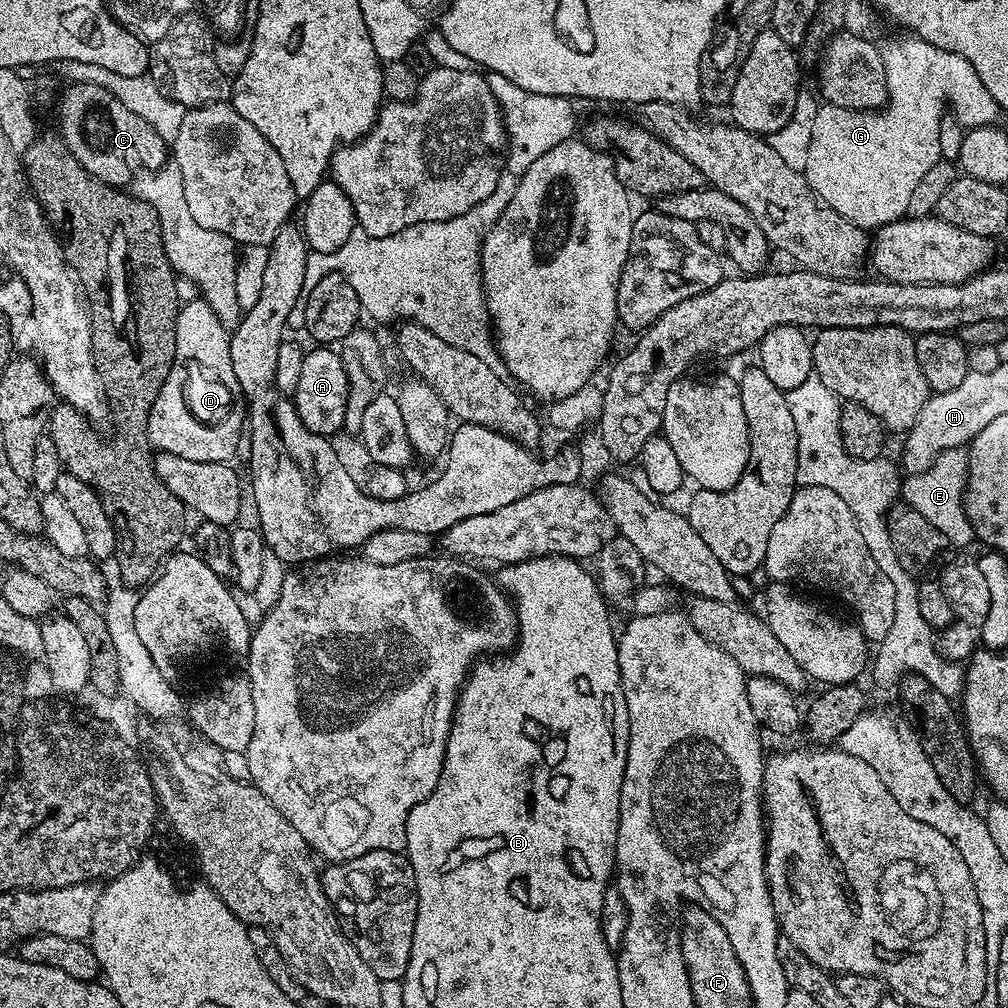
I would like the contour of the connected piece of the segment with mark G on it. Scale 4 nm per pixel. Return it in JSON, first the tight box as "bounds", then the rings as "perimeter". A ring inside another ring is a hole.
{"bounds":[802,34,998,230],"perimeter":[[[915,34],[900,36],[882,44],[880,53],[886,66],[888,103],[883,110],[859,112],[824,102],[818,114],[814,114],[814,130],[810,133],[810,154],[806,154],[806,166],[802,170],[816,197],[829,204],[842,218],[854,222],[865,230],[879,230],[884,224],[901,219],[910,206],[912,191],[927,174],[930,166],[941,159],[938,138],[940,120],[946,115],[944,100],[965,129],[991,125],[996,120],[998,105],[986,90],[982,78],[970,66],[967,59],[941,48],[933,48]]]}

